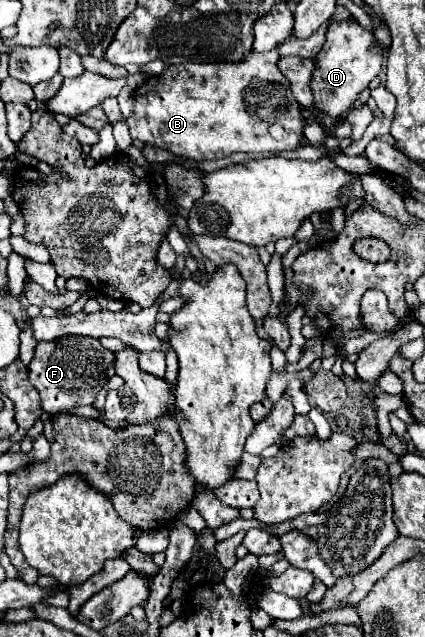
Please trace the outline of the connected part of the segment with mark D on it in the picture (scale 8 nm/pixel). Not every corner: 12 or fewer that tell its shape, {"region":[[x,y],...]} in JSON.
{"region":[[334,22],[314,58],[316,116],[340,118],[382,70],[382,46]]}

